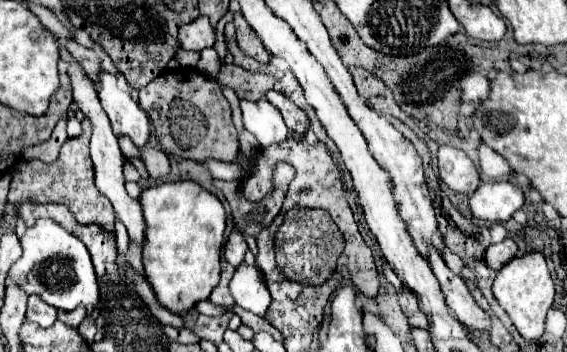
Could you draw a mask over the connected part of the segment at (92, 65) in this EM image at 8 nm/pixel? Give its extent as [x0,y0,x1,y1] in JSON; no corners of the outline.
[64,42,102,84]

